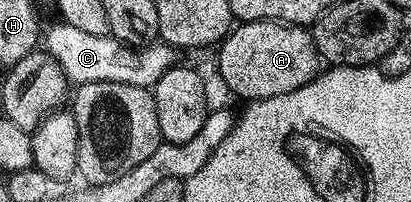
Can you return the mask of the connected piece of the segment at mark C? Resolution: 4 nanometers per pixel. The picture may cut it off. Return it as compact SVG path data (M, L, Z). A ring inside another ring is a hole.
M56 22L55 25L48 31L45 31L42 46L45 53L52 59L52 61L59 65L64 73L64 77L68 79L69 83L73 85L80 85L82 83L120 83L120 84L134 84L135 87L142 87L149 89L155 87L156 82L168 70L172 64L172 59L168 54L172 52L171 47L165 43L158 42L147 47L133 48L118 41L112 35L103 35L81 31L73 25L68 25L65 22Z

